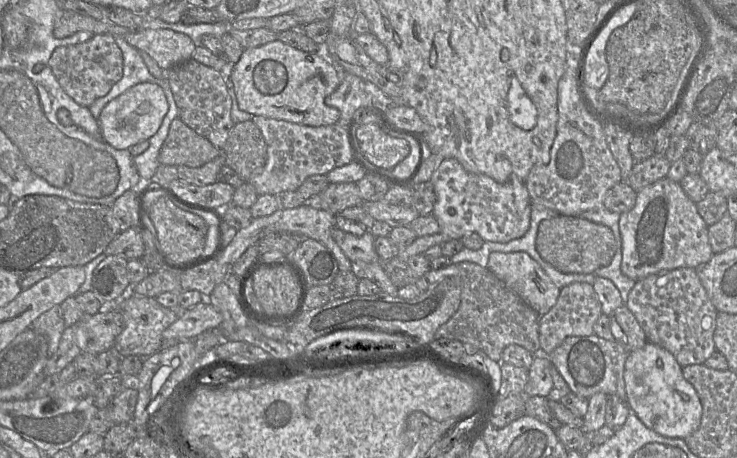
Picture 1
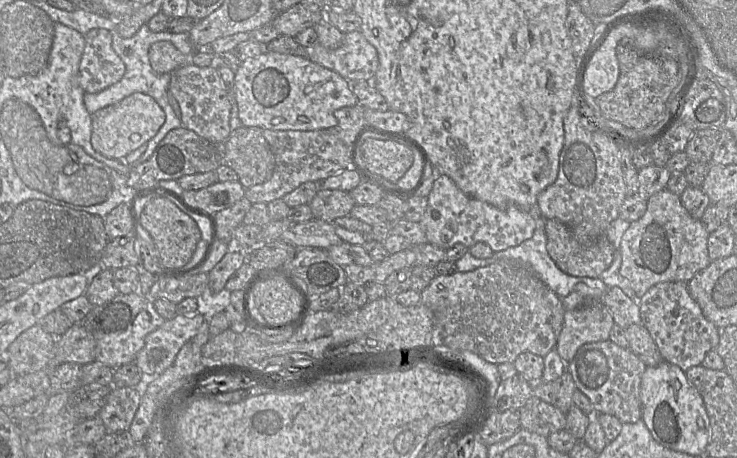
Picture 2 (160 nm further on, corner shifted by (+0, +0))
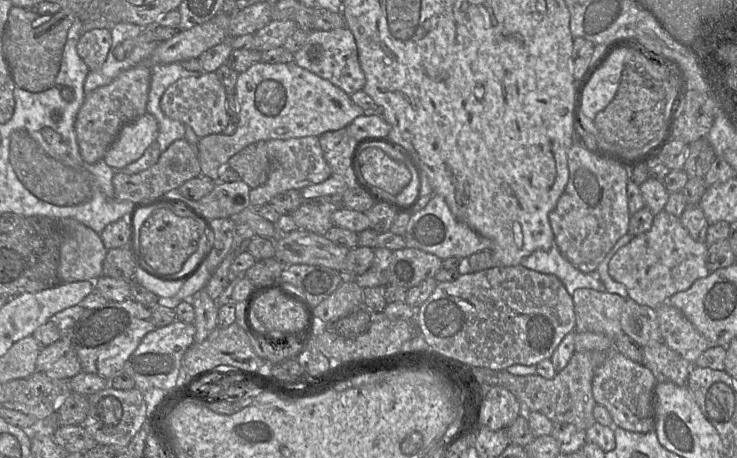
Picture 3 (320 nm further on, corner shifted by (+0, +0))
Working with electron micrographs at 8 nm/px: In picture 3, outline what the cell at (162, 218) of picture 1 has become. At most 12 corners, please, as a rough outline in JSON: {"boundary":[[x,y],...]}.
{"boundary":[[158,209],[140,229],[138,265],[172,276],[194,253],[193,218]]}

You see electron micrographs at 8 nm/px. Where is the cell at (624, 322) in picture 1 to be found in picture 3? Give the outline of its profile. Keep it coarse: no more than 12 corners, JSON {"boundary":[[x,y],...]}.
{"boundary":[[663,342],[642,347],[657,382],[686,386],[691,365]]}

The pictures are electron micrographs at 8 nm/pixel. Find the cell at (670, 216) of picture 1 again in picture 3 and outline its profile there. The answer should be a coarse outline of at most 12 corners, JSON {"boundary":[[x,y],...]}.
{"boundary":[[662,210],[608,272],[656,309],[710,274],[706,243]]}

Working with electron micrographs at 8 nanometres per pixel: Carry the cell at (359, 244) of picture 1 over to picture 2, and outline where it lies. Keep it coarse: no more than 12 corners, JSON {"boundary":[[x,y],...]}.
{"boundary":[[333,223],[292,225],[280,239],[298,249],[328,249],[343,242]]}

